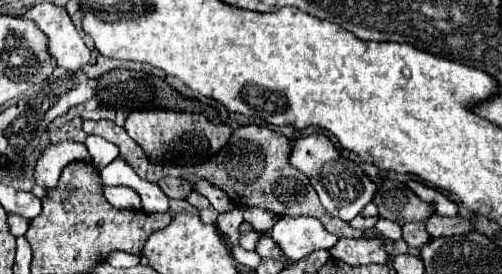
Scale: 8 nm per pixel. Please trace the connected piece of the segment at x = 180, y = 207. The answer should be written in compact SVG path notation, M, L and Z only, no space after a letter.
M170 199L169 204L172 213L187 212L189 214L199 215L199 210L190 205L187 200Z

